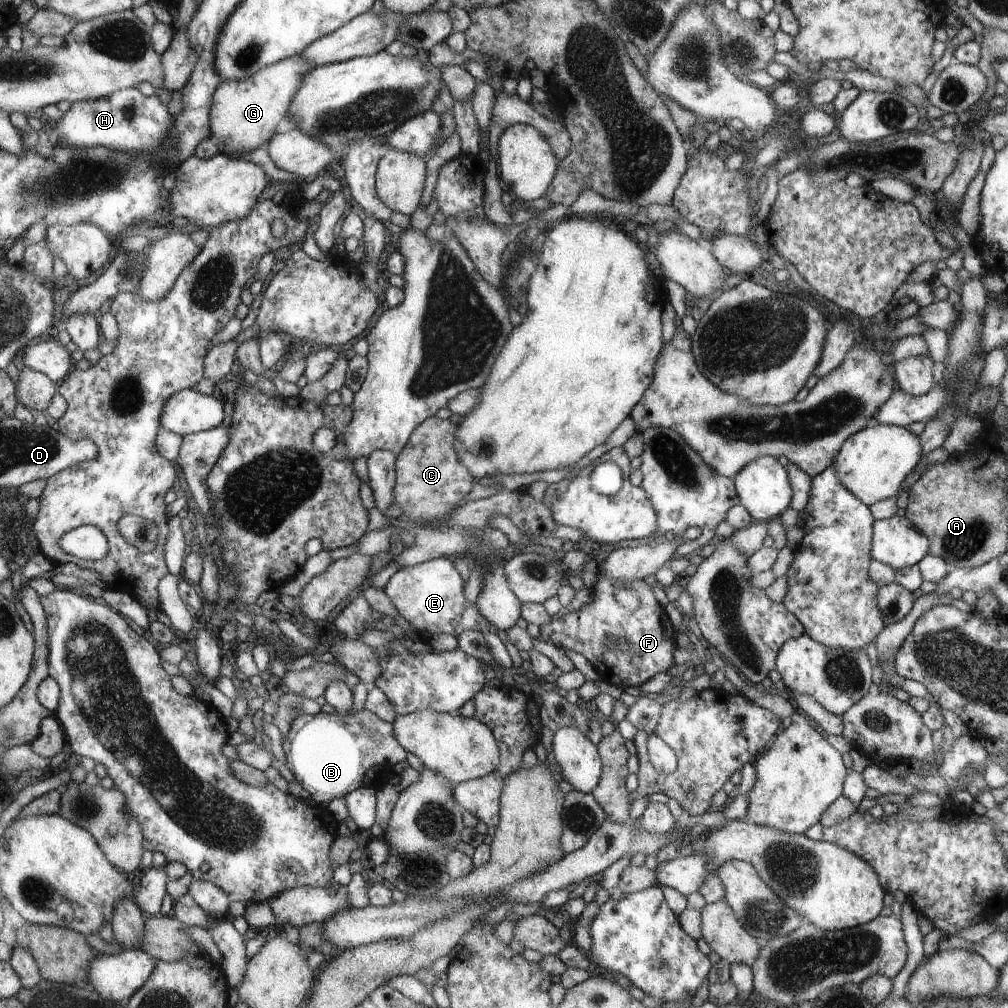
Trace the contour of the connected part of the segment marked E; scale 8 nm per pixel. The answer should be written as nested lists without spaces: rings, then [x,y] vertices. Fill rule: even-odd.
[[[448,557],[414,566],[404,566],[390,577],[389,582],[383,588],[400,616],[409,622],[414,630],[428,632],[431,636],[441,633],[450,634],[455,638],[466,630],[478,631],[483,635],[490,654],[499,665],[498,668],[507,670],[515,667],[521,672],[520,667],[510,659],[508,650],[504,647],[502,635],[496,634],[494,626],[490,628],[490,623],[483,617],[479,607],[468,602],[466,596],[462,594],[464,580]]]

